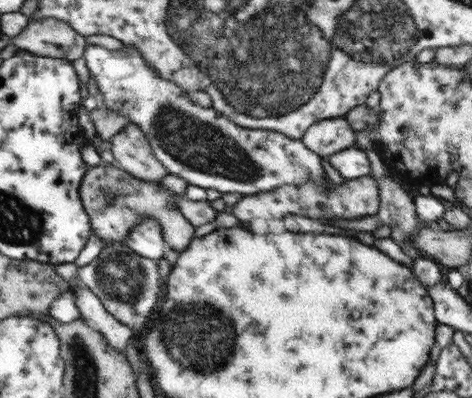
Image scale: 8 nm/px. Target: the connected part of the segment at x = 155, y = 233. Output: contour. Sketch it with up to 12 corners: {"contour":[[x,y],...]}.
{"contour":[[144,219],[124,239],[128,247],[148,259],[166,251],[162,227]]}

